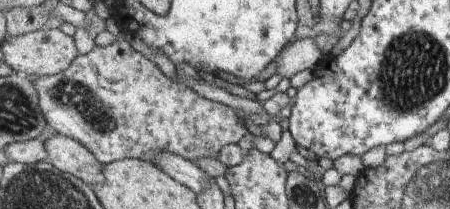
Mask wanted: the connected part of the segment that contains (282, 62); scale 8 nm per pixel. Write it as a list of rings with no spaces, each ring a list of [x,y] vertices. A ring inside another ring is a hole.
[[[313,37],[297,39],[276,59],[276,73],[290,78],[304,69],[315,72],[324,56]]]

